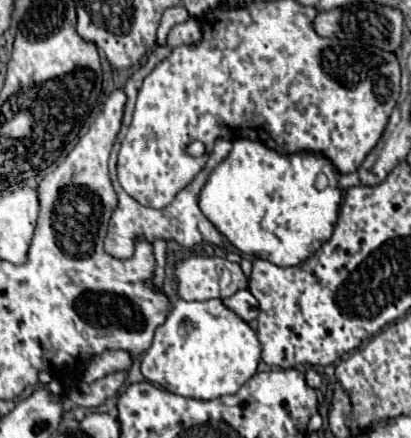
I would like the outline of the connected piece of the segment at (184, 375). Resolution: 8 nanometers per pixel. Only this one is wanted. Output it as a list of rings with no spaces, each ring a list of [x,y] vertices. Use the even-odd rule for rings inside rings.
[[[219,298],[205,302],[177,300],[167,314],[167,320],[155,330],[151,348],[141,360],[143,376],[165,390],[213,400],[225,394],[235,394],[255,372],[261,360],[261,344],[255,330],[229,310]]]

